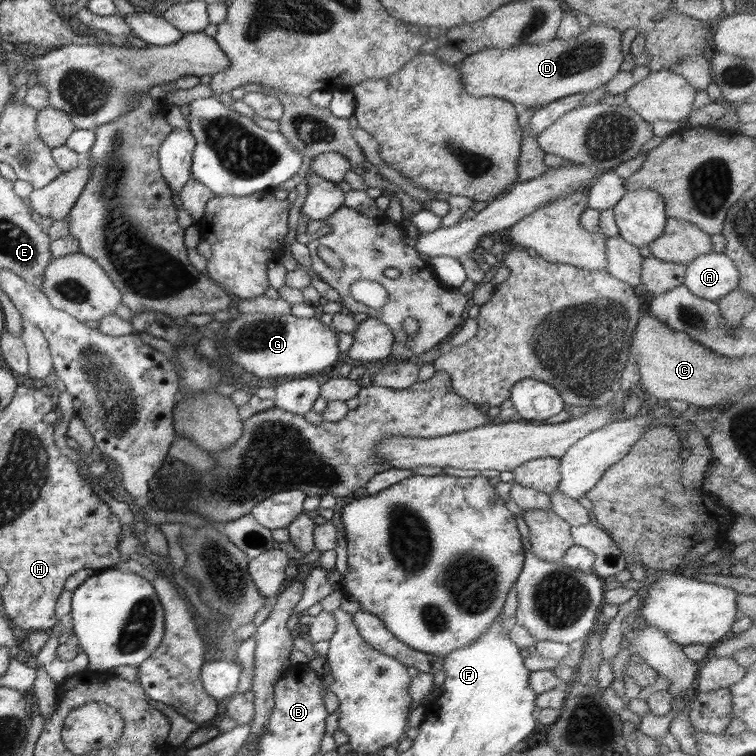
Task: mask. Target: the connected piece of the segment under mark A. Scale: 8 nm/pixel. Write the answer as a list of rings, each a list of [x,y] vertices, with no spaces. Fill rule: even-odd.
[[[712,252],[697,256],[686,266],[682,285],[699,298],[716,301],[735,289],[738,282],[732,260]]]

